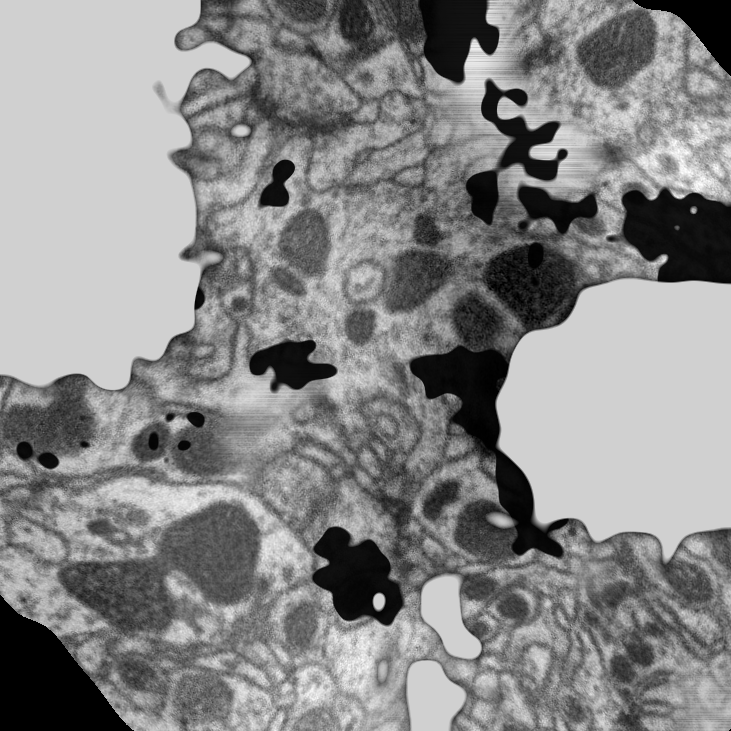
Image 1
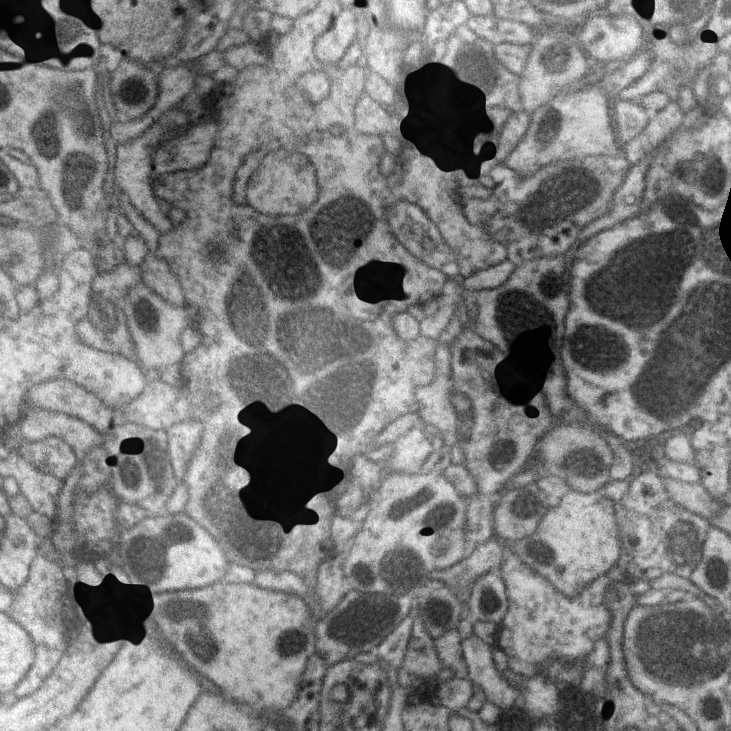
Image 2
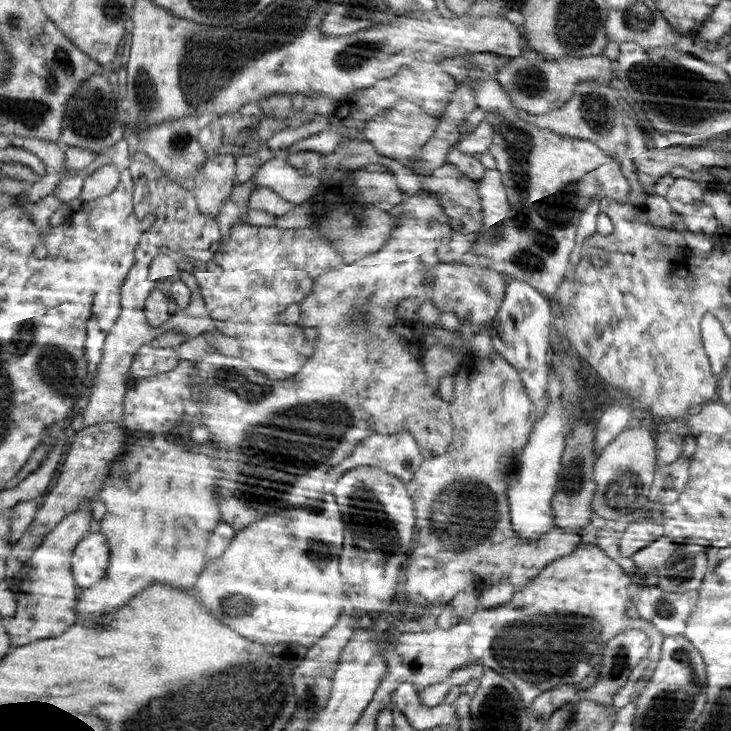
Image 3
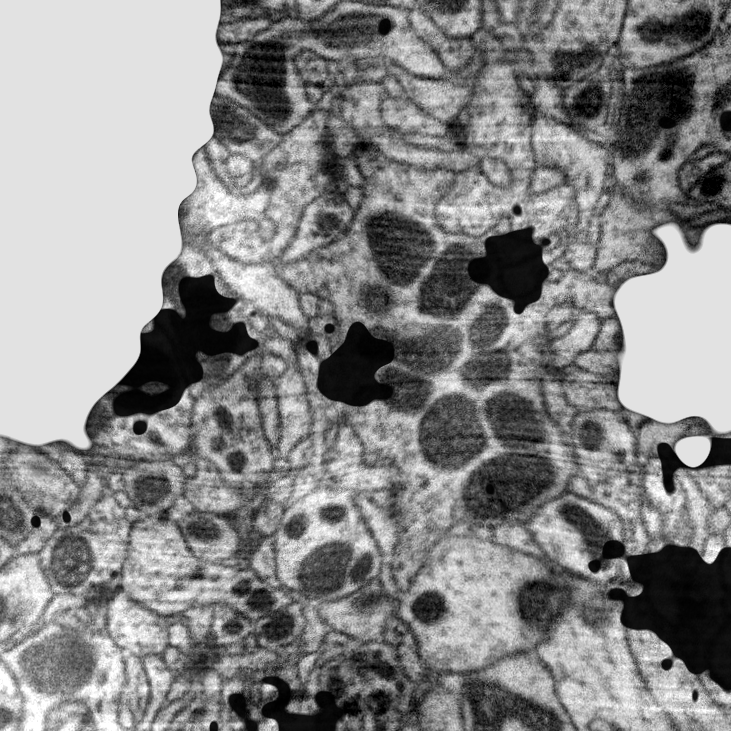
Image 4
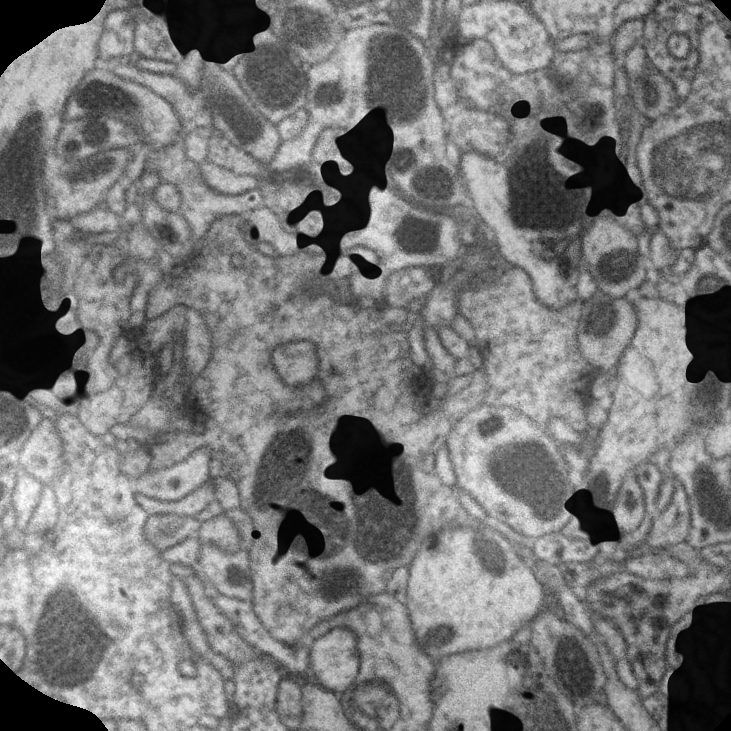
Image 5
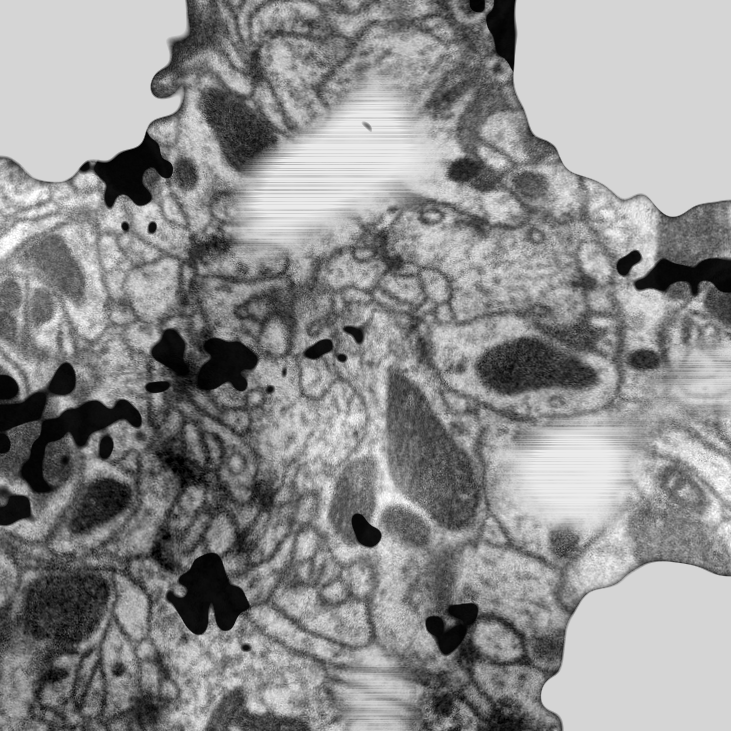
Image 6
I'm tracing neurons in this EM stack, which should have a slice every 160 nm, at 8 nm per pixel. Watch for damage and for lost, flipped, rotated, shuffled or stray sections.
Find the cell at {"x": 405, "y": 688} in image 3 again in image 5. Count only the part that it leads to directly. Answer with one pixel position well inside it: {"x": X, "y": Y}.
{"x": 659, "y": 566}

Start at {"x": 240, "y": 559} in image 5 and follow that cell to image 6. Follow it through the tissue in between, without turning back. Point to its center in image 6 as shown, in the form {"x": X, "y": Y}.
{"x": 295, "y": 593}

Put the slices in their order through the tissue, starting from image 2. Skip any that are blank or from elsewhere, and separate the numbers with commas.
2, 4, 1, 5, 6, 3

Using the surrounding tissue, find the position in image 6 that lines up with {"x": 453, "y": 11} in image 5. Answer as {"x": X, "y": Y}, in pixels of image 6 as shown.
{"x": 239, "y": 36}

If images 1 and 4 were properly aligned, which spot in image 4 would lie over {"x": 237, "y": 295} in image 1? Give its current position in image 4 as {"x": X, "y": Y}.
{"x": 331, "y": 220}

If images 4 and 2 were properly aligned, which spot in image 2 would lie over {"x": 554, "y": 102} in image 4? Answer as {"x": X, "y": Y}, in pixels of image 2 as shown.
{"x": 181, "y": 93}

